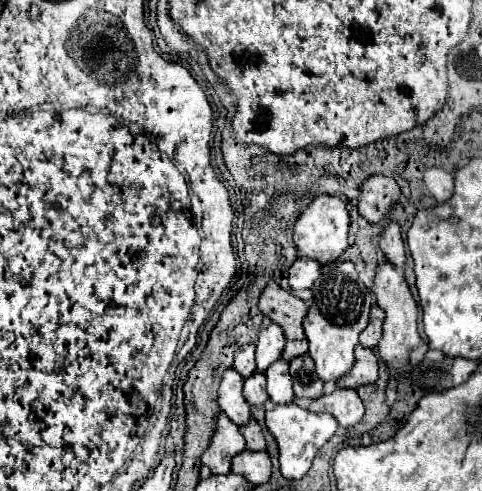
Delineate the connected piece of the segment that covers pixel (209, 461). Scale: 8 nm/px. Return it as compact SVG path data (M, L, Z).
M218 412L216 430L200 460L212 470L212 474L228 474L232 466L232 456L236 456L244 448L246 442L240 434L240 428L232 424L228 416L224 416L224 412Z

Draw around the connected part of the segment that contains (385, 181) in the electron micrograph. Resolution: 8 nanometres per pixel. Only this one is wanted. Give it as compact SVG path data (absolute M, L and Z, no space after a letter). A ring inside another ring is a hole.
M372 174L360 184L360 196L358 196L358 212L368 222L380 222L388 216L390 206L396 204L400 198L400 188L392 176L384 174Z

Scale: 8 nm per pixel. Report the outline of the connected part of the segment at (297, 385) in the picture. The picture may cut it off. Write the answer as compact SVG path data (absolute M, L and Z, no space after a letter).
M308 354L290 362L290 376L294 380L294 394L296 398L320 398L322 382L316 378L312 358Z

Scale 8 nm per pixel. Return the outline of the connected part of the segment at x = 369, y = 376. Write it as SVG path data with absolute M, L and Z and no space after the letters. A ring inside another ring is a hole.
M356 346L356 364L348 374L344 374L336 386L342 388L358 388L364 384L372 384L378 378L378 358L370 348Z

